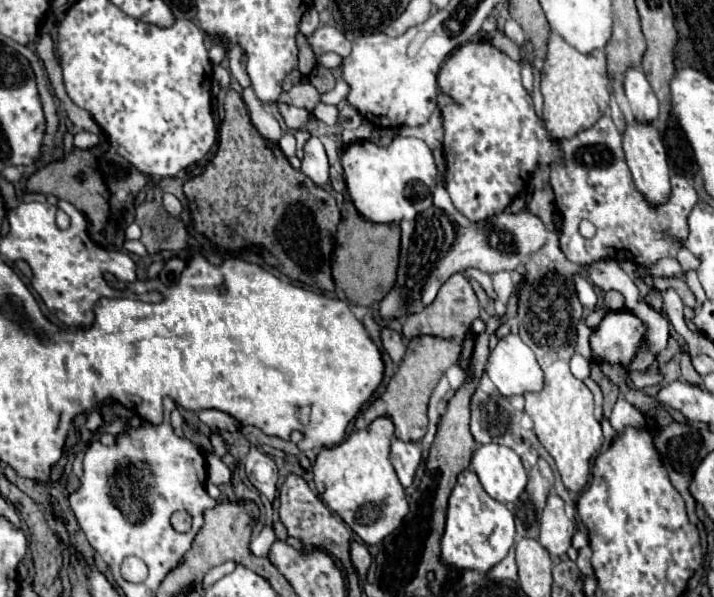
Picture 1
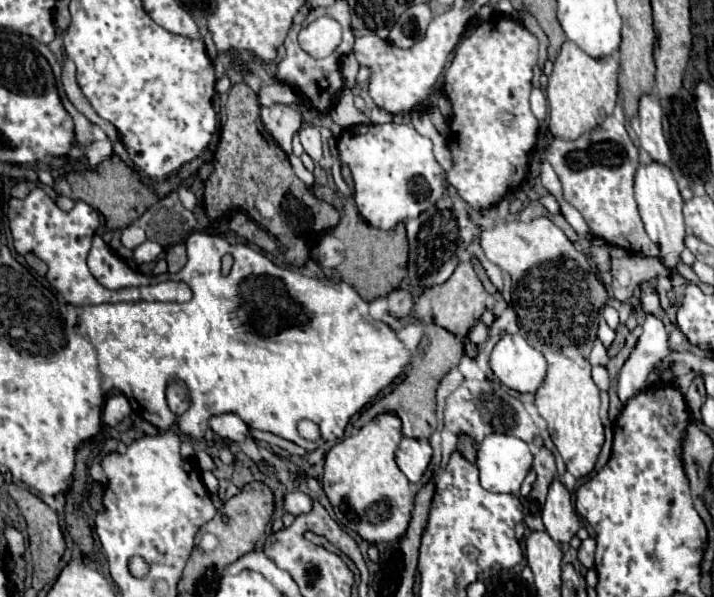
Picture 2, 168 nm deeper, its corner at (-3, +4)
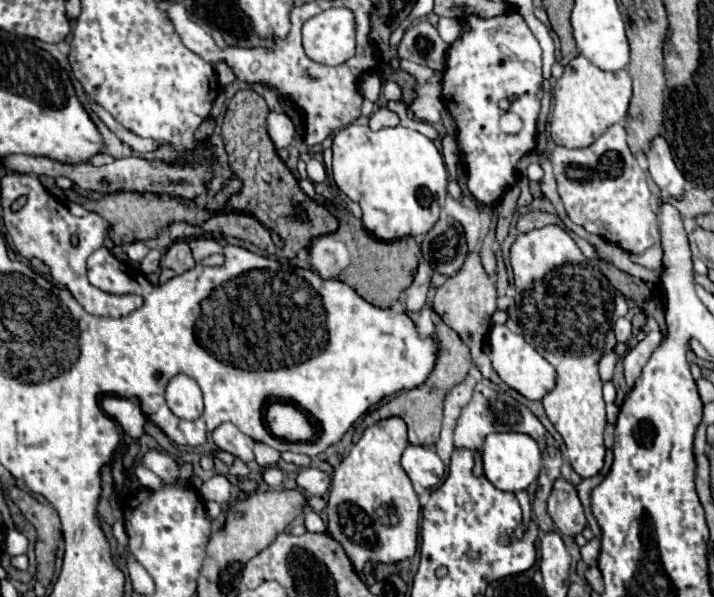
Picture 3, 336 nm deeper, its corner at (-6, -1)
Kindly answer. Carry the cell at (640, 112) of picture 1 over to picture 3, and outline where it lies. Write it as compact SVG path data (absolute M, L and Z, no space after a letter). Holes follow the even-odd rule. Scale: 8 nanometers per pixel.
M662 136L654 138L652 148L648 152L648 172L656 186L664 192L664 196L680 200L684 196L684 184L686 178L684 174L676 168L672 160L672 152Z

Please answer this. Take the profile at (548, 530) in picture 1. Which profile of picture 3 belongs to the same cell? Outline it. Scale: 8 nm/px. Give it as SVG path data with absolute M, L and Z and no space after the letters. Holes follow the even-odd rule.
M558 478L554 482L552 494L548 498L548 512L556 528L564 536L576 536L586 526L586 516L584 516L584 508L580 504L578 492L574 484L566 482L564 478Z

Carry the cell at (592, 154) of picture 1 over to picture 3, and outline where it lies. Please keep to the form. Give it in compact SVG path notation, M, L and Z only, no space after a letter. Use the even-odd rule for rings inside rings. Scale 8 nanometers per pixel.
M612 124L588 148L570 150L556 146L550 154L550 162L558 182L558 194L572 222L632 254L642 254L646 248L660 242L660 228L650 204L646 172L632 156L622 124Z

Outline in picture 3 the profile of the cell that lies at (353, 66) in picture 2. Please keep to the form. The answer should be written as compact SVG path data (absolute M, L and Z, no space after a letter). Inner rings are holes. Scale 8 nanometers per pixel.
M368 72L364 74L362 78L362 84L360 84L360 90L362 90L362 96L368 98L370 102L376 102L378 96L380 96L380 76L376 72Z

